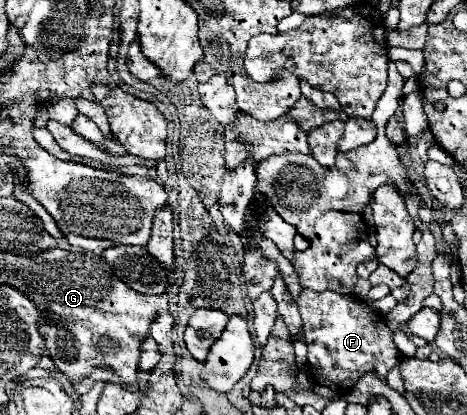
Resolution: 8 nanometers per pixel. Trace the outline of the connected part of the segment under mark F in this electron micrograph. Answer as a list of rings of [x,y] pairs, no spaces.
[[[302,289],[298,295],[298,311],[304,325],[312,377],[321,385],[324,385],[326,379],[326,385],[330,381],[346,391],[353,388],[366,373],[374,373],[378,379],[386,379],[386,375],[402,361],[384,315],[372,311],[360,297],[354,297],[354,293],[316,293]]]

